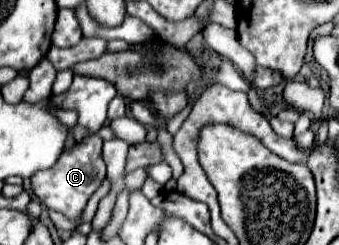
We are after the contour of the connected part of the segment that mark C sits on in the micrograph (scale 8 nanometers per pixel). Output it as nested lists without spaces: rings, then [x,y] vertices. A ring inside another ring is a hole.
[[[91,136],[83,144],[75,144],[69,152],[63,152],[63,158],[59,158],[57,166],[35,174],[31,182],[37,198],[43,204],[47,204],[47,208],[61,212],[69,220],[79,220],[87,206],[87,200],[105,180],[105,162],[101,158],[101,146],[103,146],[103,140],[99,136]]]

